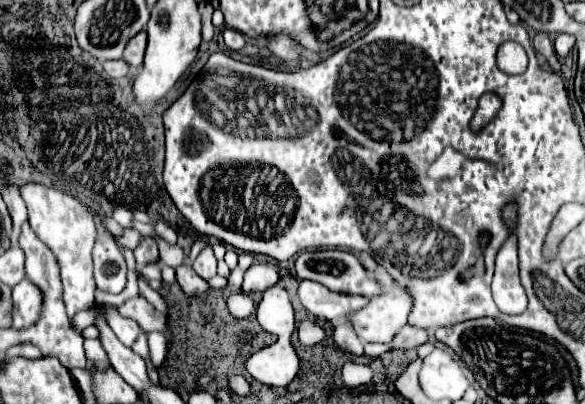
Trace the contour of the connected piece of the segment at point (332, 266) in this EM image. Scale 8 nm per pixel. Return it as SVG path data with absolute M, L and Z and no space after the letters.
M339 249L303 251L295 261L295 269L297 269L299 279L317 281L337 293L351 293L351 295L365 295L365 297L373 297L373 295L381 293L379 283L367 275L367 271L359 263L359 259L349 251L339 251Z

